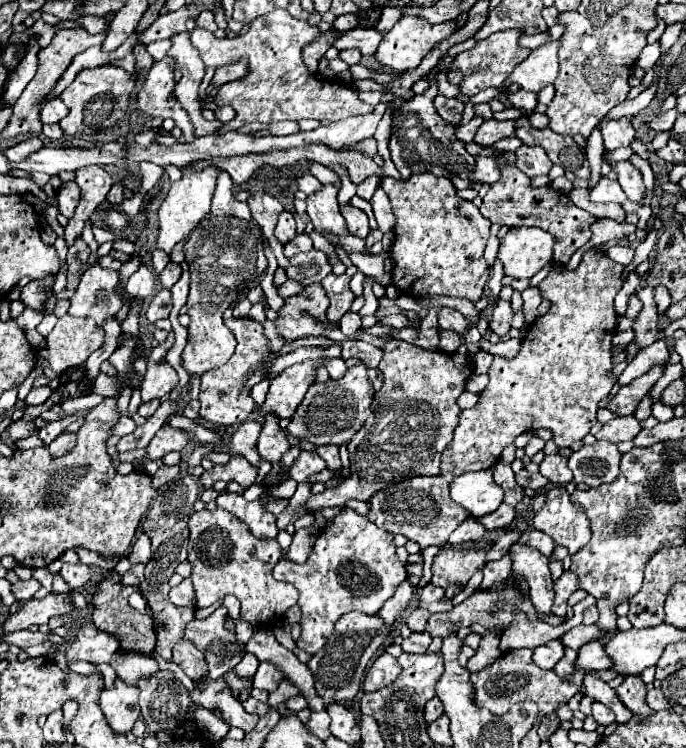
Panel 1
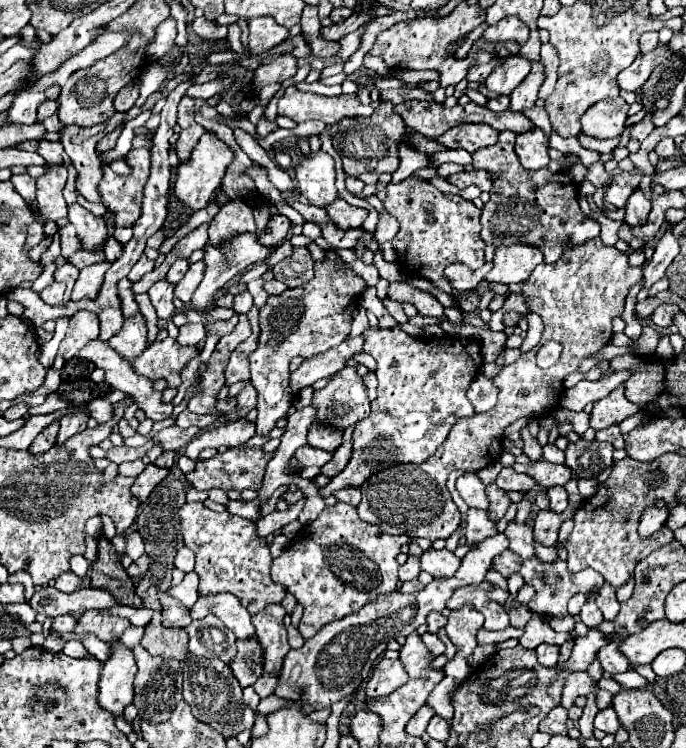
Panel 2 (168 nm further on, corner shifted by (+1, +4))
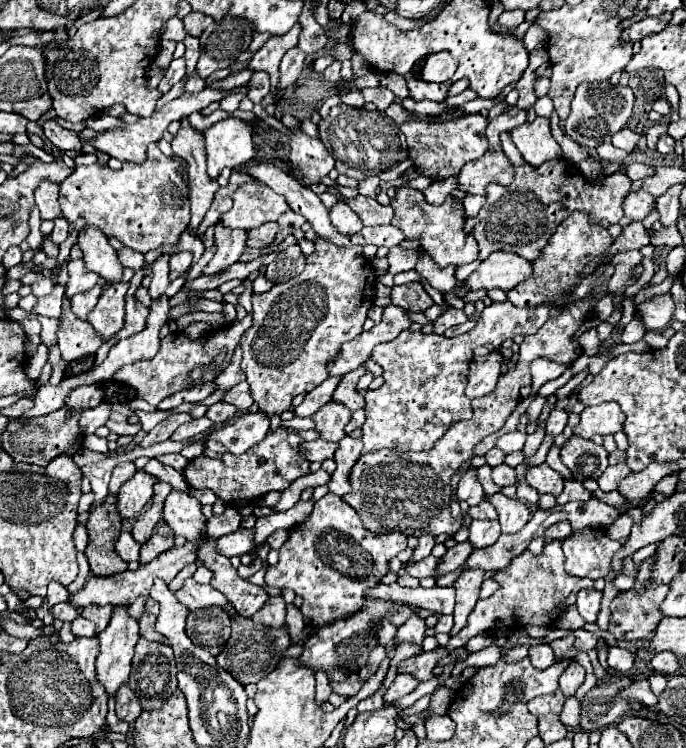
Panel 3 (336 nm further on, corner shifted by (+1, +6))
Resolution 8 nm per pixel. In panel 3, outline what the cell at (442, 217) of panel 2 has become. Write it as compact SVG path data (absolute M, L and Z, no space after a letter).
M402 186L396 190L396 200L390 204L394 208L394 220L392 226L400 228L406 236L406 240L420 236L422 240L422 250L426 250L432 260L444 268L444 266L462 266L468 262L474 262L478 258L478 244L474 242L472 234L464 232L464 210L462 210L462 202L454 202L454 198L450 196L444 204L434 206L434 204L426 204L424 194Z

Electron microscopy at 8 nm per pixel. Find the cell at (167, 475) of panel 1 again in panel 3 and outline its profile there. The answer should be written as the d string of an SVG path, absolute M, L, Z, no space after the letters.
M138 470L128 482L122 484L120 494L118 494L118 514L126 520L126 518L134 518L138 516L144 506L150 502L152 498L152 486L154 486L156 478L146 474L144 470Z

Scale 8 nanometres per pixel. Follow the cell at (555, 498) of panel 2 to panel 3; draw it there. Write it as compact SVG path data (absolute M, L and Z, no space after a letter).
M564 480L564 490L562 494L556 498L558 504L566 504L570 500L578 500L578 498L592 498L592 492L586 490L580 482L576 480Z

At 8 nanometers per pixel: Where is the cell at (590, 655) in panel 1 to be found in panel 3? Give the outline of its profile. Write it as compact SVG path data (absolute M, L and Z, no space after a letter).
M620 646L608 648L608 666L616 672L628 672L634 666L634 660L636 660L636 654L632 654L626 648L620 648Z

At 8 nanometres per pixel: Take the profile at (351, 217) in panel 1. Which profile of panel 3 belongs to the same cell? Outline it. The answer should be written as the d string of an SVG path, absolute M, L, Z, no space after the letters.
M336 202L330 208L330 222L342 234L356 234L362 228L362 220L358 220L358 216L354 216L354 212L344 202Z

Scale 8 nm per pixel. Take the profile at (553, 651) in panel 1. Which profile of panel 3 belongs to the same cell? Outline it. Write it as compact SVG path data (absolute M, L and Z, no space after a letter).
M542 644L542 646L530 646L530 662L534 664L534 668L538 670L546 670L548 666L552 666L556 662L554 658L554 652L548 644Z

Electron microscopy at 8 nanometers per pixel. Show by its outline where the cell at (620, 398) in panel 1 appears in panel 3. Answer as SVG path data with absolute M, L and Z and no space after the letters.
M604 402L598 406L584 408L584 412L580 414L580 424L574 428L574 434L582 438L592 438L594 434L616 434L622 430L622 424L624 414L618 408L618 404Z

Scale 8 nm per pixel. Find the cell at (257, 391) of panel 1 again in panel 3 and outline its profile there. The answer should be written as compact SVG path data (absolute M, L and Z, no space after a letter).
M240 382L240 384L236 384L234 388L230 388L230 390L224 394L222 400L228 402L228 404L234 404L238 410L248 410L248 408L254 404L254 400L252 400L252 396L250 396L250 388L248 388L246 382Z

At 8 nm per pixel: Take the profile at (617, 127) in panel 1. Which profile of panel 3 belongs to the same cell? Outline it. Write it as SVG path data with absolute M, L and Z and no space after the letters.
M594 82L594 84L580 84L576 88L576 96L572 100L572 108L568 118L564 120L564 132L576 140L580 146L596 148L602 142L610 142L610 138L622 130L632 114L634 92L630 86L610 84L610 82Z

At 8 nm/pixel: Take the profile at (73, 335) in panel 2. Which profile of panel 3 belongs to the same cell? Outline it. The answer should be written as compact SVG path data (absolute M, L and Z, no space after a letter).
M100 280L90 292L80 292L80 294L76 294L74 298L70 298L70 302L72 302L72 312L74 312L78 318L86 320L88 312L90 312L90 310L94 308L94 304L98 302L98 296L102 294L102 290L104 290L104 280Z

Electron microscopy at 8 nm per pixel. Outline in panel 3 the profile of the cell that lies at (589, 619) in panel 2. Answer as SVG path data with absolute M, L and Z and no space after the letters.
M586 588L586 590L578 592L576 608L586 622L596 622L598 612L600 612L600 600L602 600L602 592L598 592L594 588Z

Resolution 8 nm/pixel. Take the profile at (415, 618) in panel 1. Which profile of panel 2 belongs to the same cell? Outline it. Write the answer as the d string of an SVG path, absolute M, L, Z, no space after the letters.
M430 612L426 616L426 626L428 626L428 632L438 632L438 628L446 626L446 618L440 614L440 612Z

